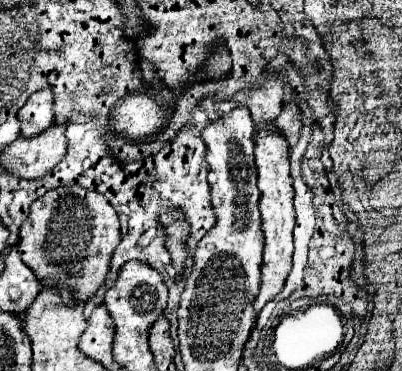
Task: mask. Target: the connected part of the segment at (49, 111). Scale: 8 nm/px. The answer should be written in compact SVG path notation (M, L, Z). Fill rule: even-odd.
M39 90L35 92L25 106L17 112L17 118L21 122L21 136L33 138L45 132L55 120L53 120L53 92Z

